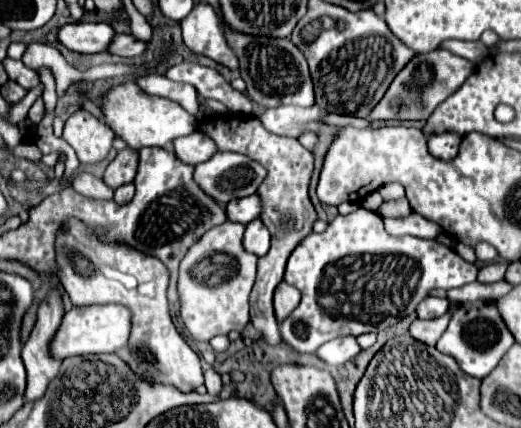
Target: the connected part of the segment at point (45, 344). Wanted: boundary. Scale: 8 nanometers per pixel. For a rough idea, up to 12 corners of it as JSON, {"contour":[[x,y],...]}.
{"contour":[[57,292],[39,306],[23,346],[27,402],[45,396],[61,370],[51,340],[65,316]]}

